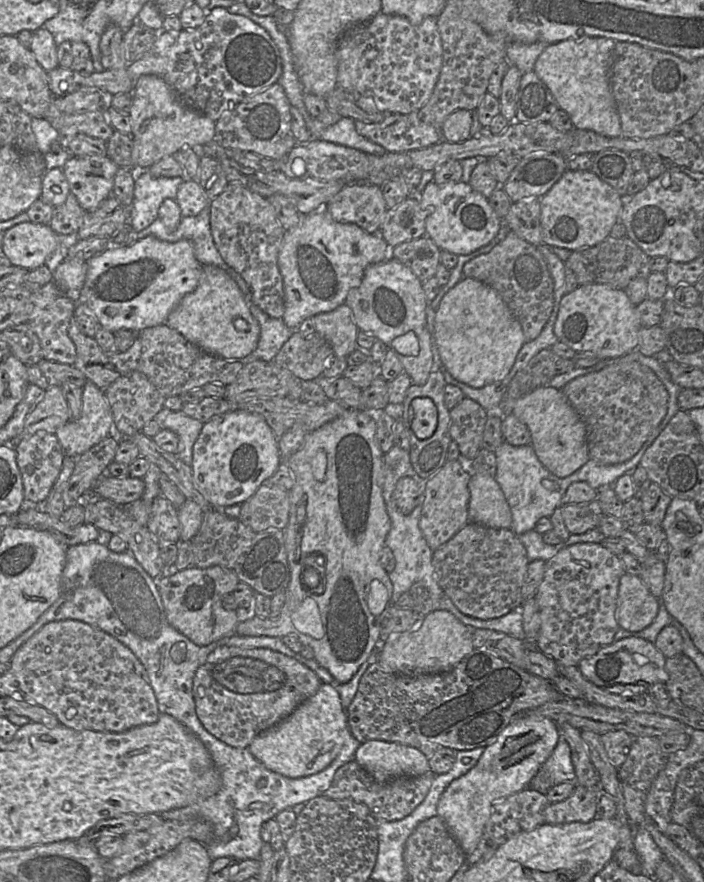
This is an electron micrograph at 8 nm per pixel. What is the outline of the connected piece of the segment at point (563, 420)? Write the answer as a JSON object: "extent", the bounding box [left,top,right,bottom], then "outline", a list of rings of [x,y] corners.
{"extent":[512,386,590,478],"outline":[[[551,386],[534,390],[516,402],[512,415],[528,427],[531,445],[537,458],[555,476],[559,478],[570,476],[590,459],[586,425],[562,390]]]}

